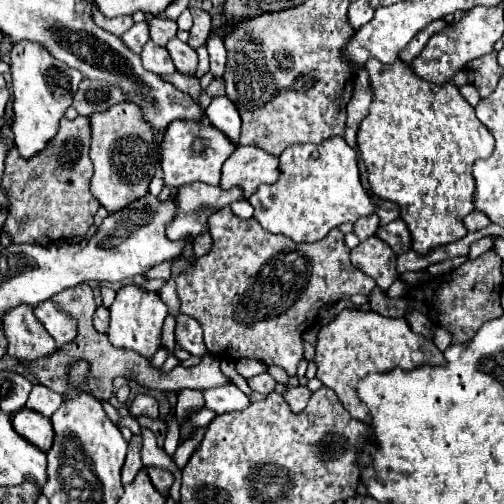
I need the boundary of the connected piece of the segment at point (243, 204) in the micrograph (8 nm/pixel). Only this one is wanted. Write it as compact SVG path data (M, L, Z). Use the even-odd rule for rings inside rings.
M236 200L236 204L232 204L230 208L232 208L232 212L234 212L238 218L244 218L244 220L252 218L252 210L254 210L254 208L252 208L246 200Z

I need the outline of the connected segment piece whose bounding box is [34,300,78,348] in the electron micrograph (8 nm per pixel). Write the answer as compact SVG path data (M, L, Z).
M54 300L40 302L34 308L34 316L36 320L40 320L40 324L44 324L46 332L56 340L58 348L62 348L64 344L72 344L76 336L76 328L78 328L76 318L62 312Z

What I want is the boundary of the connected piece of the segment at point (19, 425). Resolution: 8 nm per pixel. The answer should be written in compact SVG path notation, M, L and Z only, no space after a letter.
M22 408L12 416L12 424L20 436L24 436L28 442L32 442L42 452L48 452L48 448L52 446L54 432L52 432L50 418L38 414L34 410Z

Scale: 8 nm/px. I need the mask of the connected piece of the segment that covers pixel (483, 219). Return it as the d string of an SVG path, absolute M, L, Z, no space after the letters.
M472 212L464 218L464 224L466 224L468 232L476 232L480 228L486 228L490 224L490 220L488 220L488 216L484 216L484 212Z

